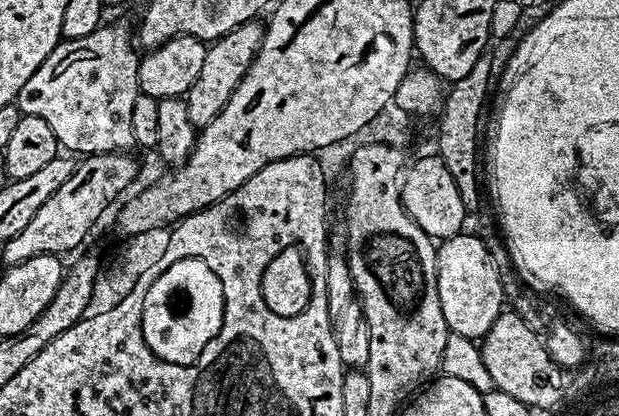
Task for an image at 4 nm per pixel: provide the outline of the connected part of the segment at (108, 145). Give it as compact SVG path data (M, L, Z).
M103 24L91 34L86 34L82 38L62 40L59 41L57 47L54 48L52 54L48 56L40 64L36 70L36 74L32 74L32 78L28 78L28 82L24 82L24 86L20 90L20 94L17 98L18 109L22 111L23 116L31 116L32 118L42 118L44 122L51 127L52 132L56 135L59 145L69 153L75 154L74 152L80 153L80 156L94 155L96 153L106 152L123 152L131 151L135 147L135 138L133 137L132 131L132 113L133 103L136 102L139 90L139 53L134 53L134 42L132 34L130 34L126 27L120 24Z

